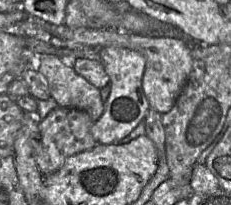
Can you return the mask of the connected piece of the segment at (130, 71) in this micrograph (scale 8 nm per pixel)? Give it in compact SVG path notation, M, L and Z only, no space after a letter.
M120 47L100 48L99 55L99 61L109 76L111 90L102 115L91 128L91 134L97 144L118 144L144 121L151 108L142 87L145 57L137 51Z

